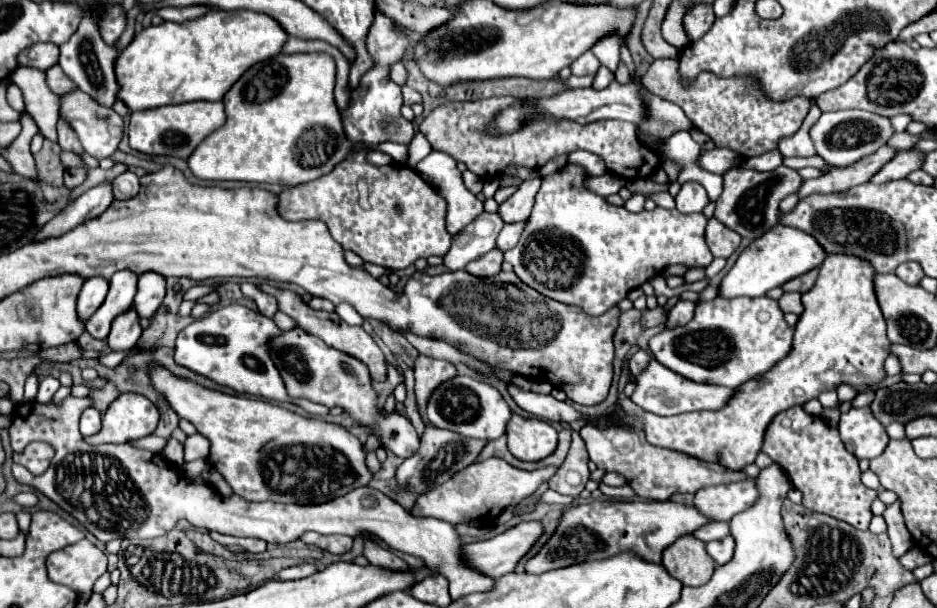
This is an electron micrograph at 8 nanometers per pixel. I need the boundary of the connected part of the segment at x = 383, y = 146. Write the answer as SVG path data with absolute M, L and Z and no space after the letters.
M381 142L379 146L373 146L373 150L385 152L389 156L393 156L395 162L405 162L407 158L407 146L405 144L395 144L395 142Z

